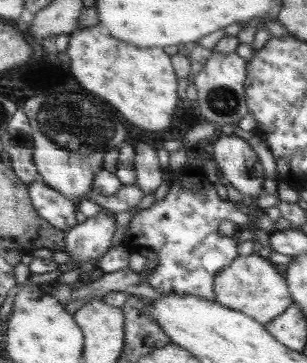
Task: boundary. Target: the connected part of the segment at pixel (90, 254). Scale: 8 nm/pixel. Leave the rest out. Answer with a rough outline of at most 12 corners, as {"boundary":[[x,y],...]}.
{"boundary":[[116,213],[84,218],[66,238],[72,262],[110,252]]}

